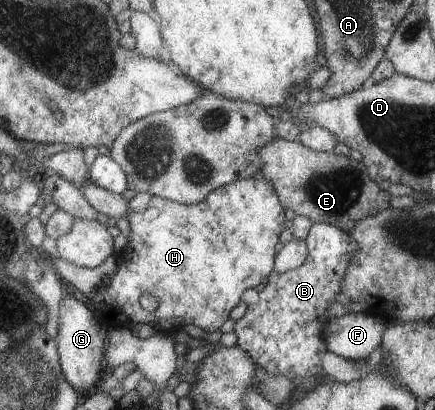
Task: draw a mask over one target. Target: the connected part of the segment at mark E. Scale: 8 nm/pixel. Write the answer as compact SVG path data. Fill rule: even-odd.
M278 136L259 149L259 153L263 177L273 184L285 209L305 216L312 224L325 222L349 233L358 221L390 207L387 190L381 191L375 180L367 177L363 163L348 155L316 152L295 139L288 142Z

